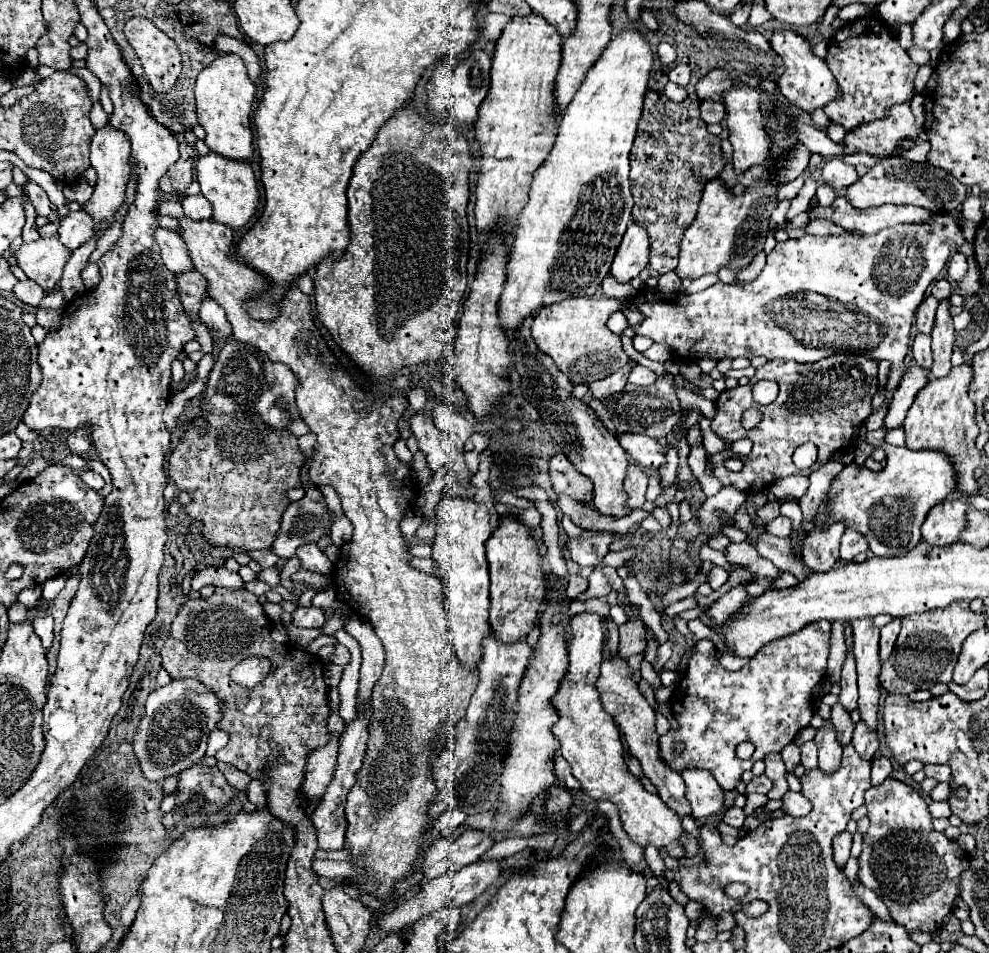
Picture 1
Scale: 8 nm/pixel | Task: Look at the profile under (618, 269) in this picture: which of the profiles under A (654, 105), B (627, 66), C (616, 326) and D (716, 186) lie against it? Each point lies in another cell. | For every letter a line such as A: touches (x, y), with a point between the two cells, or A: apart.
A: touches (648, 236)
B: touches (619, 244)
C: apart
D: apart

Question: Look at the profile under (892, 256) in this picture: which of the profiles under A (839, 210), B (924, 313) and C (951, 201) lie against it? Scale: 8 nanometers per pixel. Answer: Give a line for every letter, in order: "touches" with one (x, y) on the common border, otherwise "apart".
A: touches (899, 224)
B: touches (918, 305)
C: touches (945, 213)

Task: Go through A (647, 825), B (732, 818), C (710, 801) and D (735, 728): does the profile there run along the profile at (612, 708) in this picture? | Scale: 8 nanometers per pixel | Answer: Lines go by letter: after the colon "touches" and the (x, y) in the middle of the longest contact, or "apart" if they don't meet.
A: touches (600, 697)
B: apart
C: touches (684, 793)
D: touches (663, 760)

